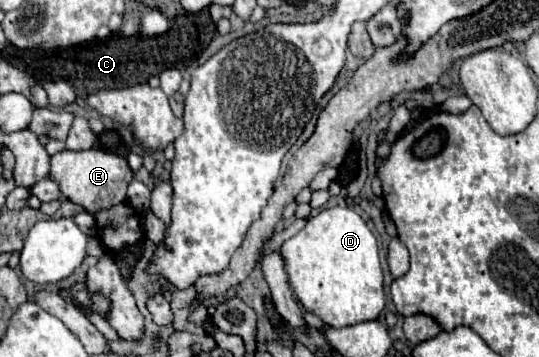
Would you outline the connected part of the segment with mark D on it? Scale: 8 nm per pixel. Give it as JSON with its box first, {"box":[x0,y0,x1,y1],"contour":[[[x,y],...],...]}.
{"box":[281,207,385,327],"contour":[[[325,207],[313,215],[307,225],[281,245],[281,257],[289,275],[289,285],[301,305],[319,315],[329,327],[347,327],[363,321],[373,321],[385,307],[383,295],[383,269],[379,263],[377,239],[367,223],[351,207]]]}

